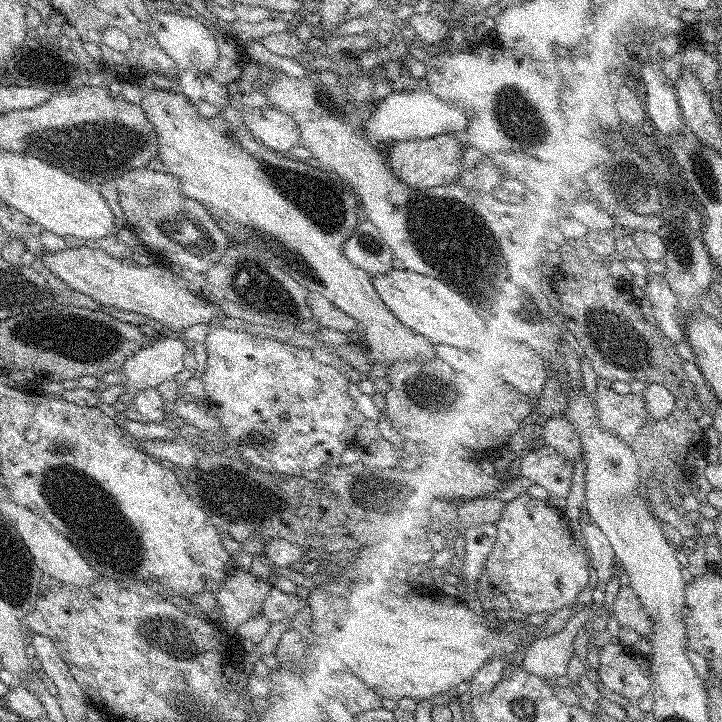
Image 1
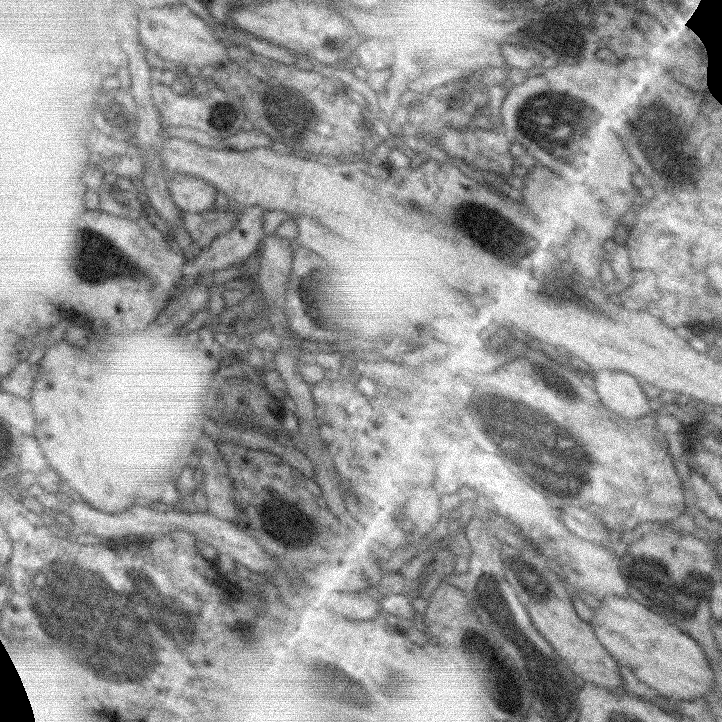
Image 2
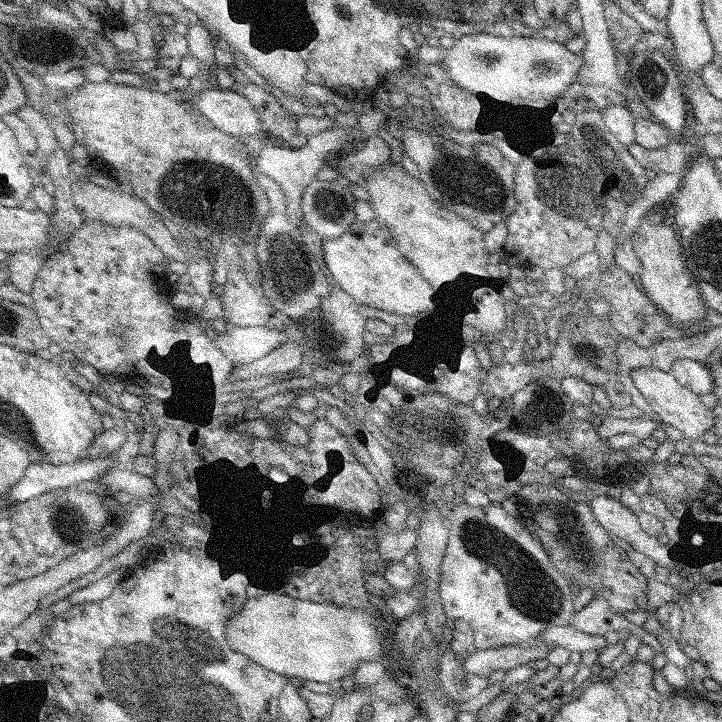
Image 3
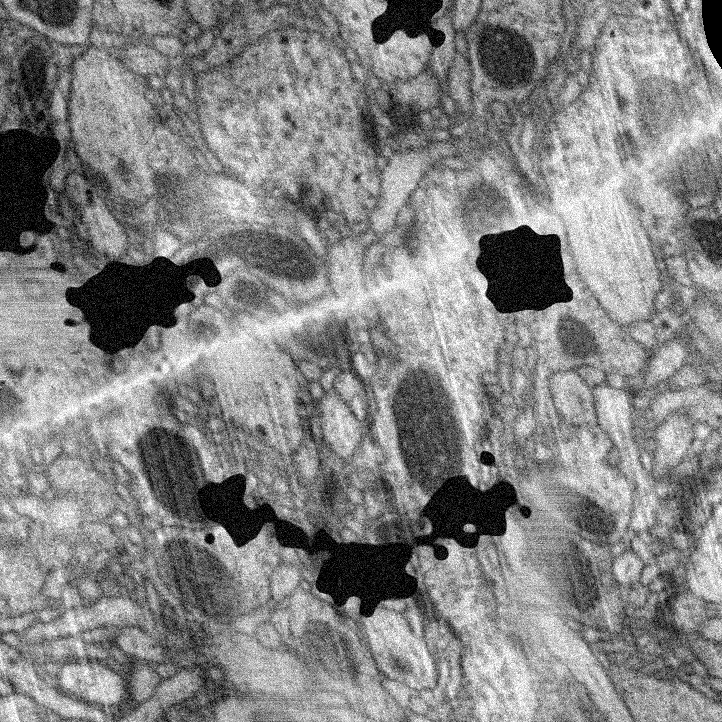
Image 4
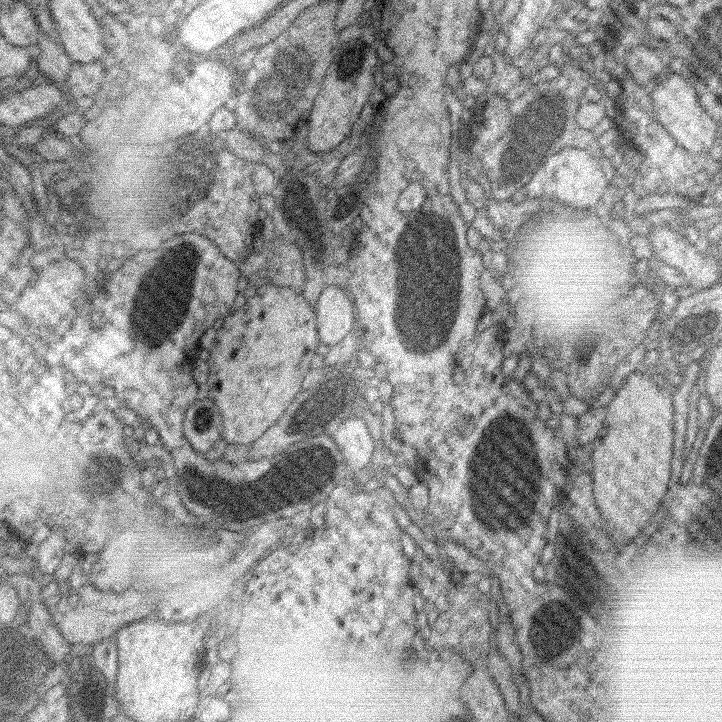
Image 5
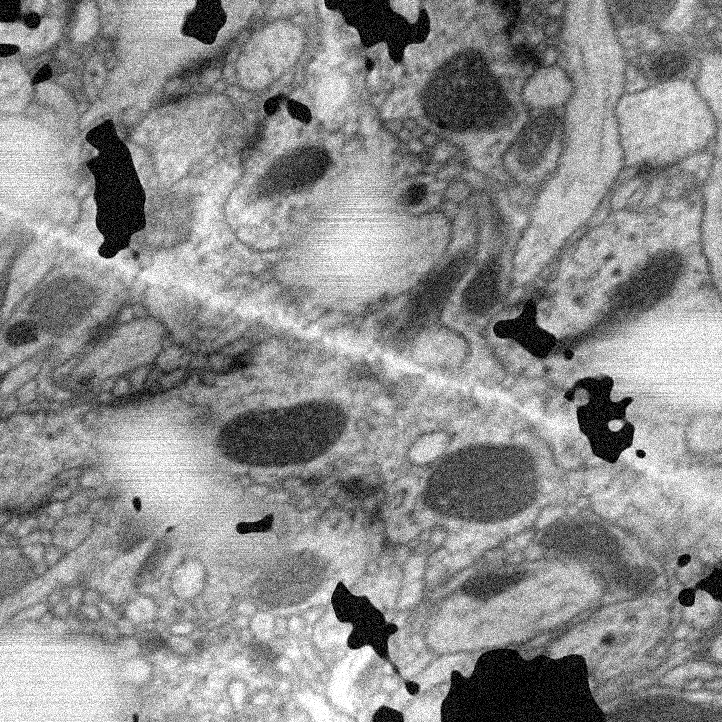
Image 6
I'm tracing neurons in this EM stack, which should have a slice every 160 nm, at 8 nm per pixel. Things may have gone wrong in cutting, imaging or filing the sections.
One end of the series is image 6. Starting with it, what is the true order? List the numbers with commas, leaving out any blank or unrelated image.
6, 5, 4, 3, 2, 1

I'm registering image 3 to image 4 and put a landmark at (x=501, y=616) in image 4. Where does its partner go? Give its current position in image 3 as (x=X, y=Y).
(x=622, y=491)

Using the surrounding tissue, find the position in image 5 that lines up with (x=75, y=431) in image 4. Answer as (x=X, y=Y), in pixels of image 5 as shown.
(x=77, y=348)

